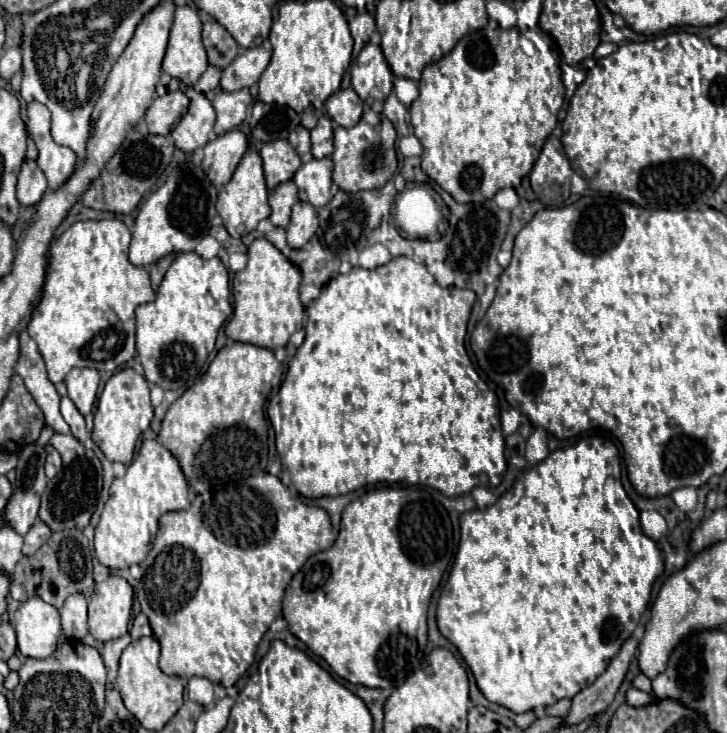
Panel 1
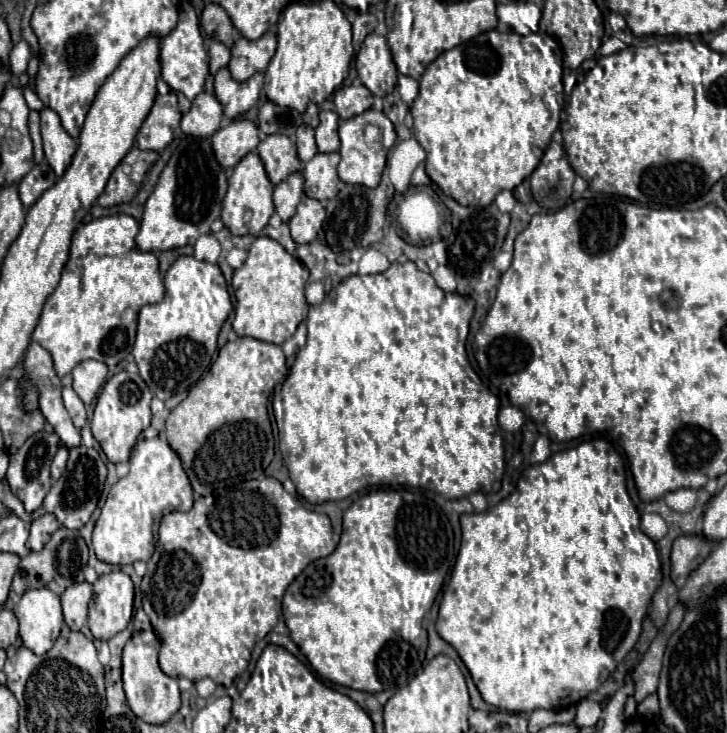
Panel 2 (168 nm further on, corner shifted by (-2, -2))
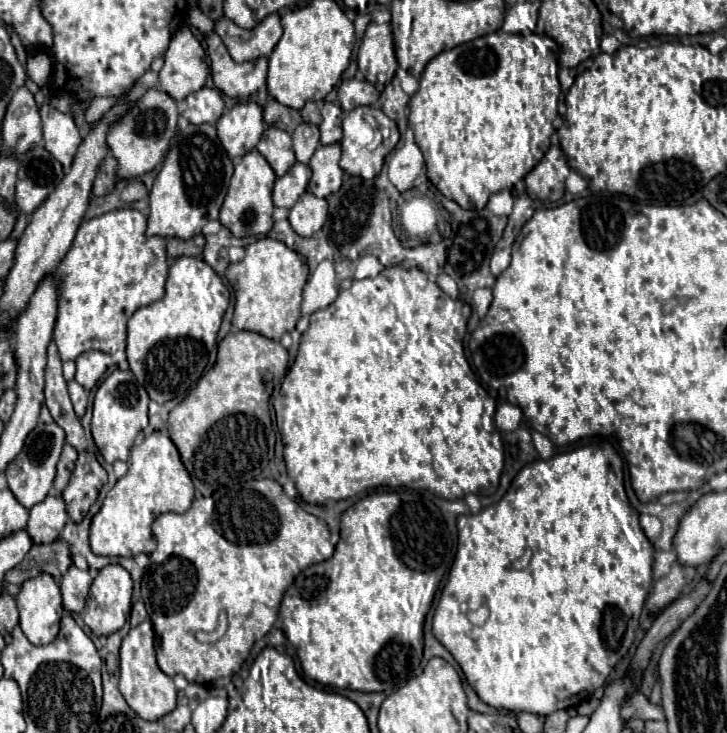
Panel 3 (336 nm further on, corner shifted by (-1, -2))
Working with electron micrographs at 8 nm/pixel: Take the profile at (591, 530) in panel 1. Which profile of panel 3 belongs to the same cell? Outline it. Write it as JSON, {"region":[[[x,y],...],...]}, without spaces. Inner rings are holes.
{"region":[[[587,445],[579,447],[567,453],[553,455],[547,461],[535,461],[527,467],[523,467],[517,477],[513,479],[509,491],[505,497],[491,507],[485,507],[477,515],[461,515],[457,519],[459,529],[459,547],[457,547],[457,563],[453,563],[449,571],[449,579],[441,591],[439,605],[433,615],[433,635],[435,639],[449,649],[449,653],[455,657],[455,661],[461,665],[469,685],[475,689],[479,699],[495,709],[507,709],[507,711],[529,711],[535,715],[549,715],[557,709],[573,709],[577,707],[585,697],[591,695],[591,691],[599,689],[617,661],[627,655],[629,647],[633,645],[635,629],[639,627],[639,617],[645,605],[645,599],[649,595],[653,577],[651,577],[651,565],[653,565],[653,545],[645,537],[641,525],[639,525],[639,513],[631,507],[623,481],[623,459],[611,445]],[[525,549],[531,551],[531,561],[525,569],[519,569],[517,561],[525,553]]]}

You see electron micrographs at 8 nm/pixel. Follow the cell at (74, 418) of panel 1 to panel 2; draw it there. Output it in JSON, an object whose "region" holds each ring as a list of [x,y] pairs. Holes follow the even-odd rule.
{"region":[[[64,387],[62,395],[64,395],[64,405],[66,405],[66,409],[68,409],[74,425],[78,429],[82,429],[82,425],[86,423],[86,407],[84,407],[82,399],[76,395],[76,391],[72,387]]]}

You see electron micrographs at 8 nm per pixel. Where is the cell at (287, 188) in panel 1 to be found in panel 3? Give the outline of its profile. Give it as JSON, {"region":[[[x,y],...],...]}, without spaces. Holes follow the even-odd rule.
{"region":[[[295,163],[283,177],[279,177],[273,187],[275,207],[291,209],[295,201],[305,193],[309,177],[311,177],[311,169],[303,163]]]}

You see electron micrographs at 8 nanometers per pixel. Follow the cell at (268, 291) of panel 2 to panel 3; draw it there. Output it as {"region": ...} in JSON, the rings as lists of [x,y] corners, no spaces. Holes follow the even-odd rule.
{"region":[[[263,237],[245,249],[245,259],[227,267],[227,279],[235,291],[233,325],[237,329],[255,331],[267,339],[279,341],[283,333],[295,329],[301,317],[301,289],[309,269],[305,257],[285,247],[281,241]]]}

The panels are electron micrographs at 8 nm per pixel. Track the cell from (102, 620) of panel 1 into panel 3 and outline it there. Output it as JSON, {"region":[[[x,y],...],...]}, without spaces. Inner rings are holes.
{"region":[[[107,565],[105,569],[101,569],[99,575],[93,579],[85,611],[81,615],[85,625],[95,635],[103,635],[103,637],[119,631],[125,625],[131,611],[131,589],[133,589],[131,575],[121,565]]]}

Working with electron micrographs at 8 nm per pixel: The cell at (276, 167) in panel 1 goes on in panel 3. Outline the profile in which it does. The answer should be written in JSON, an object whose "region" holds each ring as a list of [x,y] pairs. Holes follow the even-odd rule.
{"region":[[[269,127],[263,133],[257,149],[267,159],[267,163],[271,165],[277,177],[283,177],[283,173],[287,173],[287,169],[295,165],[295,151],[291,145],[291,137],[283,129]]]}

